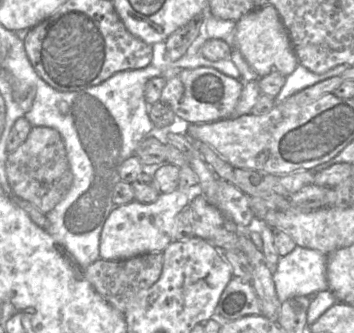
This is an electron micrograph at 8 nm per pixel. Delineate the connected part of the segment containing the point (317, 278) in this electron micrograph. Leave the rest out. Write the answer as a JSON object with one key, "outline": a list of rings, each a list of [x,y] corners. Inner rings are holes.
{"outline":[[[298,245],[291,253],[280,257],[273,270],[279,301],[328,290],[326,259],[327,255]]]}

